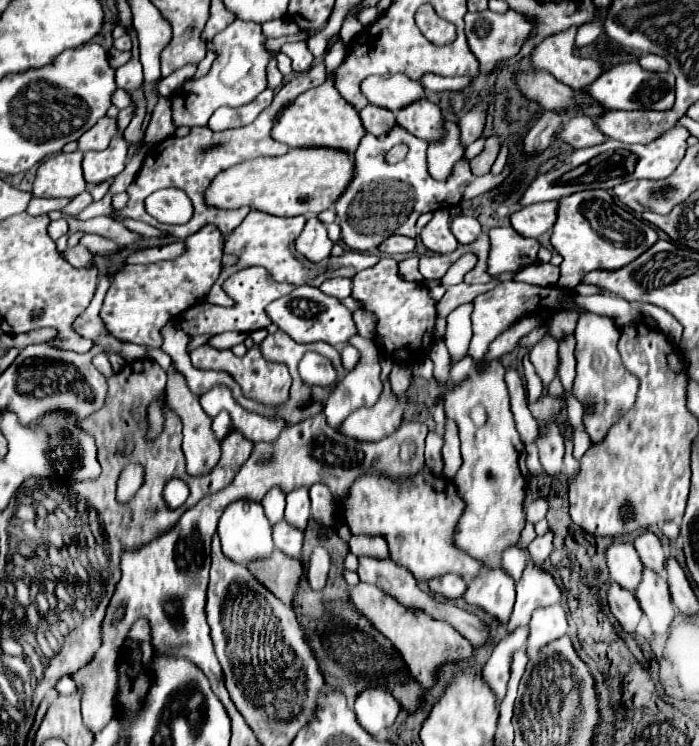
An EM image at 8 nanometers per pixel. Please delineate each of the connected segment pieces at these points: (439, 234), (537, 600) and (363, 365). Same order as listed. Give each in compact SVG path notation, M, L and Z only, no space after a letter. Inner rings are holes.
M447 208L433 212L431 222L421 230L419 236L423 244L431 252L437 252L437 254L451 254L459 246L459 242L449 230L449 210Z
M527 562L521 580L517 582L517 602L513 608L513 616L507 622L507 634L513 634L517 628L527 626L531 614L539 606L551 606L561 600L561 590L553 576L545 574L541 568Z
M359 334L353 336L353 338L349 340L349 344L355 346L355 348L361 352L361 362L357 364L355 370L351 370L351 372L337 384L335 392L329 396L329 400L327 400L327 404L325 404L325 410L323 410L323 414L327 416L327 424L333 426L337 432L339 432L341 420L345 420L345 416L349 416L349 412L355 412L357 408L363 408L363 406L371 408L371 406L377 402L377 398L379 398L381 390L383 390L383 384L381 384L381 380L379 380L379 374L381 374L381 368L379 368L379 350L373 346L371 340L367 340L367 338L359 336Z

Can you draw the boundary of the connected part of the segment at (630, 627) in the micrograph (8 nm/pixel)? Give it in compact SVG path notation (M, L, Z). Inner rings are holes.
M613 582L607 588L607 602L609 602L609 608L611 608L613 616L621 624L621 628L625 632L633 632L635 626L639 624L641 616L643 616L635 594L629 592L629 590L625 590L625 588L621 588L621 586L617 586Z

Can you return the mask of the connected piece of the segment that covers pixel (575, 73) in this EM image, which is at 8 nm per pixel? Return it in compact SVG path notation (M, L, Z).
M571 26L566 32L547 36L529 54L529 62L535 70L553 74L563 84L569 84L569 88L583 88L603 72L597 60L575 58L573 44L577 29L576 26Z

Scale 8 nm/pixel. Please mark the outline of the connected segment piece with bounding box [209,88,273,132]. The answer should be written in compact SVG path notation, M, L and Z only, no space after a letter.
M265 90L255 98L253 102L241 106L241 108L219 108L209 120L209 128L215 132L223 132L229 128L241 128L245 124L251 124L269 104L273 102L273 90Z

